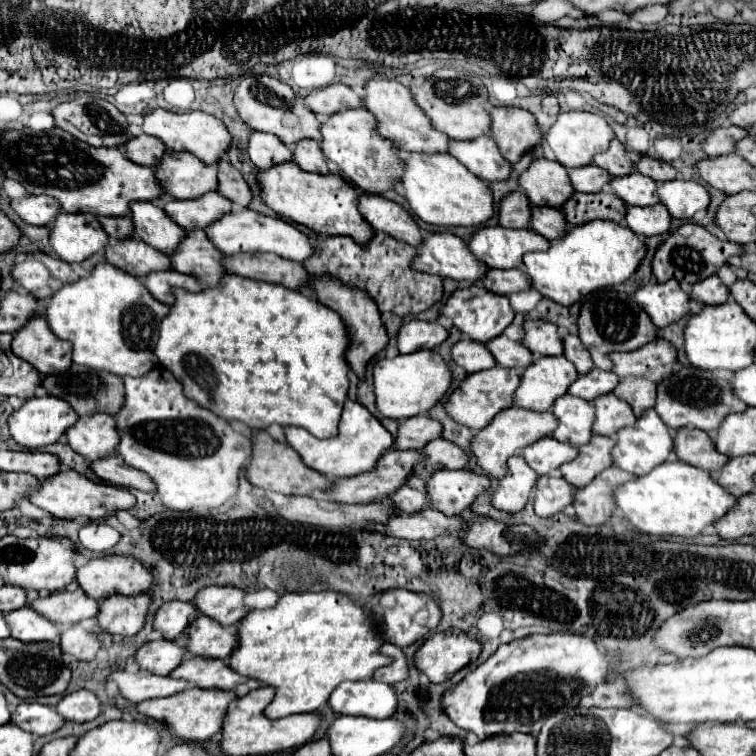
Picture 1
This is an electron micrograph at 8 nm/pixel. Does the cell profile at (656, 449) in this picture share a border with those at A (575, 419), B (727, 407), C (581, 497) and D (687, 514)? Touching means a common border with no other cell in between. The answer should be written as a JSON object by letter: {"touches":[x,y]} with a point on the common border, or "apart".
{"A":"apart","B":{"touches":[662,420]},"C":{"touches":[626,470]},"D":{"touches":[654,467]}}

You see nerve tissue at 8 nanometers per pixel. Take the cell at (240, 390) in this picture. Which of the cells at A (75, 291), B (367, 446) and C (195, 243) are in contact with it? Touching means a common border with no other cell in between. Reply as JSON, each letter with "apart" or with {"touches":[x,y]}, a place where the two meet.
{"A":{"touches":[158,337]},"B":{"touches":[317,436]},"C":{"touches":[215,284]}}

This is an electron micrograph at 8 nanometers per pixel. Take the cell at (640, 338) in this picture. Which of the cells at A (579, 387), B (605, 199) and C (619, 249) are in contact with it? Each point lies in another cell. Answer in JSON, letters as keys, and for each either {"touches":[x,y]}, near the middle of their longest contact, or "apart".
{"A":{"touches":[602,369]},"B":"apart","C":{"touches":[595,290]}}

